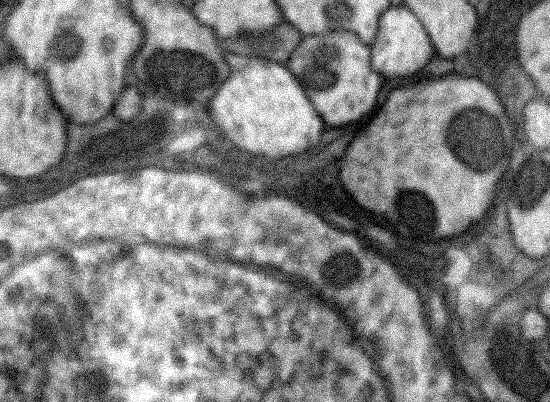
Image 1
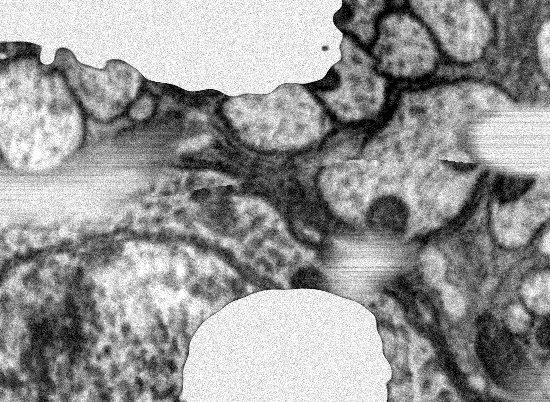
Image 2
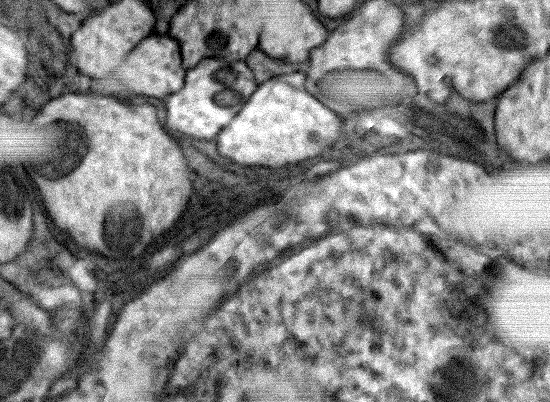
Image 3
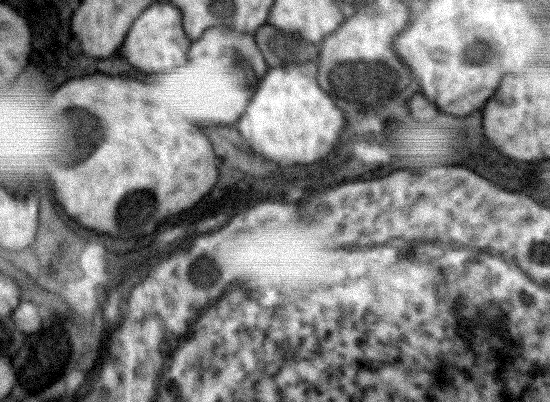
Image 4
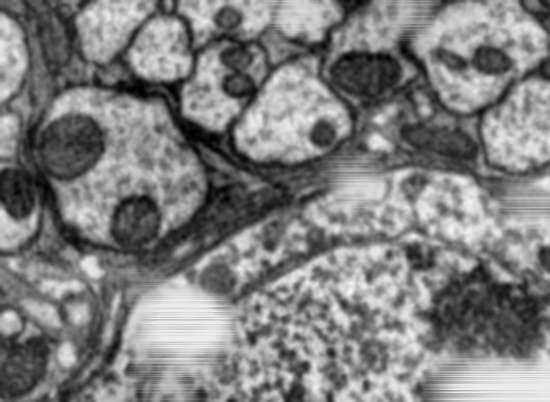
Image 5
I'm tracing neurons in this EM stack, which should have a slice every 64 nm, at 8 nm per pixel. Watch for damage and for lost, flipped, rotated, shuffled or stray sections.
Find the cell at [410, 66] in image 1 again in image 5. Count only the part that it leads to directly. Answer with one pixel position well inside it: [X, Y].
[160, 54]

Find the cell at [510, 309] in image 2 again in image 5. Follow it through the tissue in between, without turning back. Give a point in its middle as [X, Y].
[10, 322]

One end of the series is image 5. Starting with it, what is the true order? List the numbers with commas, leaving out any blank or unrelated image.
5, 3, 1, 4, 2

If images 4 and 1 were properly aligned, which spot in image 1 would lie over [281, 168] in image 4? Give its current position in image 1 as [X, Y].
[277, 160]

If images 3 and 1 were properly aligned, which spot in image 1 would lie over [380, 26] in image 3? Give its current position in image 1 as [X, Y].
[146, 5]

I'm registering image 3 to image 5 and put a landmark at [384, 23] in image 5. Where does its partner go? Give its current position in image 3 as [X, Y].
[368, 39]

